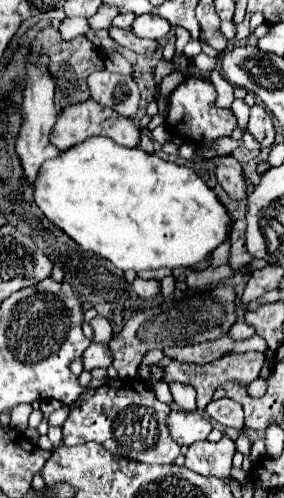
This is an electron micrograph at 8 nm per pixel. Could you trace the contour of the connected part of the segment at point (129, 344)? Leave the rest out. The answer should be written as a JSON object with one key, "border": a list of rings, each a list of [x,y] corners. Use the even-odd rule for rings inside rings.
{"border":[[[219,284],[213,288],[189,290],[181,296],[171,296],[155,308],[133,314],[123,326],[123,330],[111,338],[109,348],[113,354],[113,368],[117,370],[119,378],[135,378],[141,356],[147,350],[153,350],[153,348],[161,350],[167,346],[185,346],[185,344],[221,338],[227,334],[233,322],[235,322],[233,286]]]}

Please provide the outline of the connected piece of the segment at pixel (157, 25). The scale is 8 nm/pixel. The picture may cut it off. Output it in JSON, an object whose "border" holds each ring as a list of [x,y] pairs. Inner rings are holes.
{"border":[[[141,14],[135,18],[135,24],[131,26],[133,34],[141,36],[141,38],[167,38],[173,32],[173,26],[169,20],[155,16],[155,14]]]}

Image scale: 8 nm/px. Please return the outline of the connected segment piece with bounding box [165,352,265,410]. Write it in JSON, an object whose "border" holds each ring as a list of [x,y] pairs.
{"border":[[[229,352],[229,354],[223,354],[217,360],[201,364],[201,366],[191,364],[191,362],[169,360],[167,366],[165,366],[165,382],[183,382],[183,384],[193,386],[197,390],[197,406],[199,406],[199,410],[205,410],[205,406],[211,402],[211,396],[215,394],[215,388],[223,386],[225,382],[237,380],[237,384],[243,384],[247,388],[259,376],[263,360],[265,360],[265,356],[261,352],[245,352],[245,354]]]}

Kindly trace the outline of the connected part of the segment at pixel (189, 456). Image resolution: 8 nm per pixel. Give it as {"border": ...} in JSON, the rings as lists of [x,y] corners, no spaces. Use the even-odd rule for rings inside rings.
{"border":[[[227,434],[219,442],[195,442],[185,454],[185,466],[203,476],[225,478],[231,472],[231,460],[235,452],[237,446]]]}

